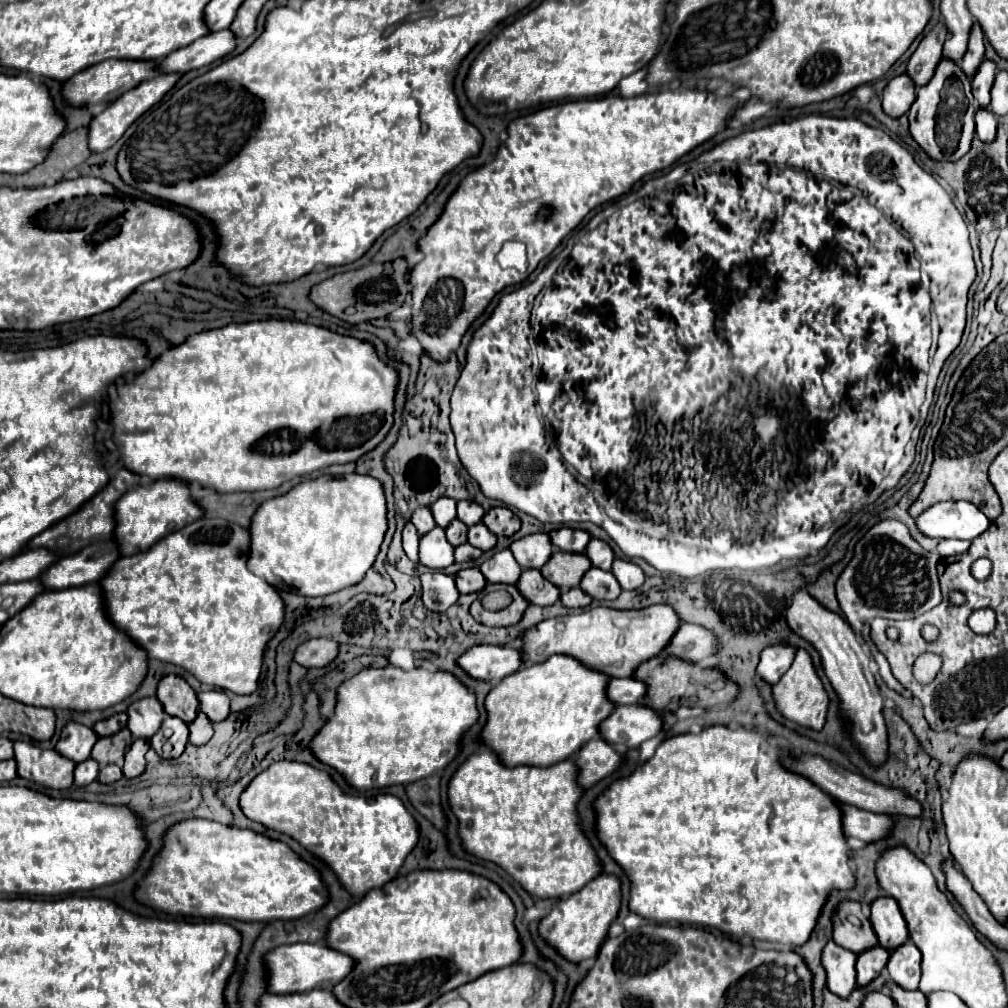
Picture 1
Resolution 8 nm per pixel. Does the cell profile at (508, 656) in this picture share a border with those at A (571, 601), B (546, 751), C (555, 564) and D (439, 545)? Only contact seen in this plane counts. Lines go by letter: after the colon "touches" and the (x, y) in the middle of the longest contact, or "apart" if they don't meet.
A: apart
B: touches (507, 675)
C: apart
D: apart

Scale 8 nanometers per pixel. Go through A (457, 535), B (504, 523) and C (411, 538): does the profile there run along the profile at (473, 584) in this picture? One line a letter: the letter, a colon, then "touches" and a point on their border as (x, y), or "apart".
A: apart
B: apart
C: apart

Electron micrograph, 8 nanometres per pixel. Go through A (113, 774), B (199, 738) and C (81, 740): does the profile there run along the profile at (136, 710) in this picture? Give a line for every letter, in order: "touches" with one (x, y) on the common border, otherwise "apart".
A: apart
B: apart
C: apart

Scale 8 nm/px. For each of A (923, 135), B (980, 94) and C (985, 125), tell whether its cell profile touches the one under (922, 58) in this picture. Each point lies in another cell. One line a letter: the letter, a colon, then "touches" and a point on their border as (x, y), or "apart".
A: touches (932, 76)
B: apart
C: apart

